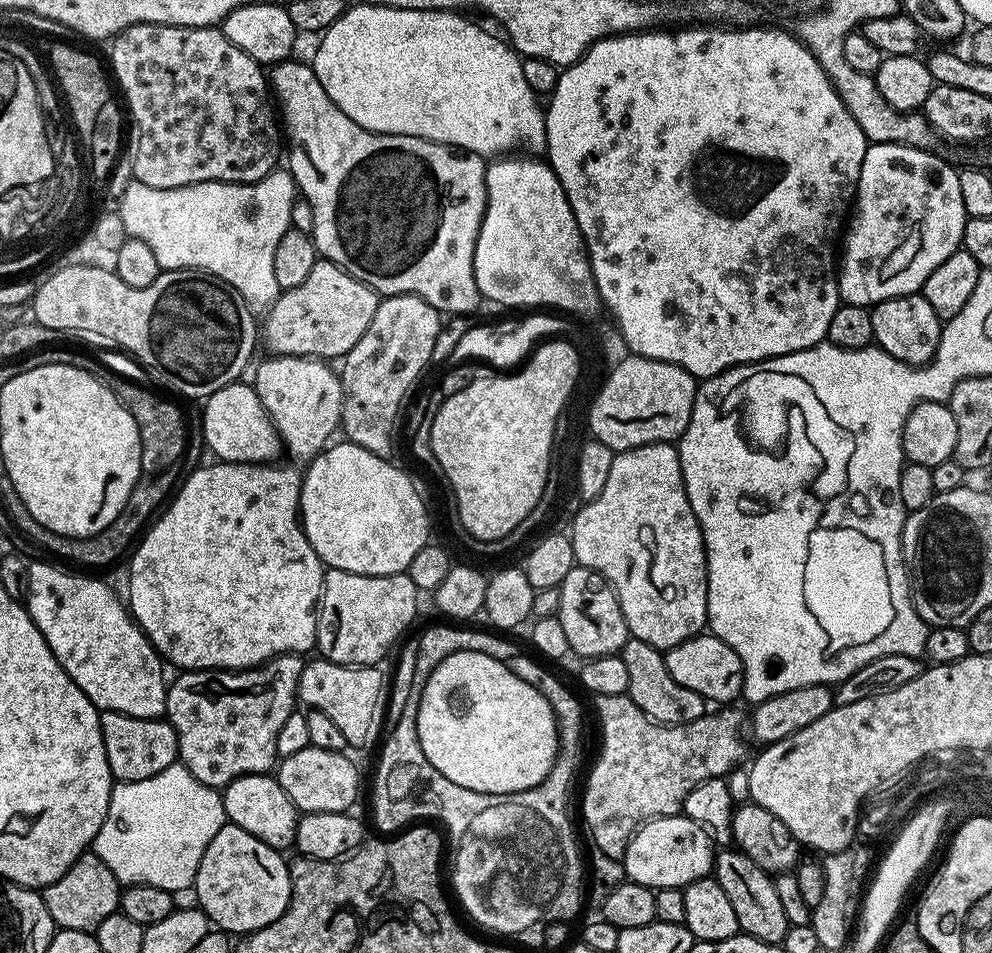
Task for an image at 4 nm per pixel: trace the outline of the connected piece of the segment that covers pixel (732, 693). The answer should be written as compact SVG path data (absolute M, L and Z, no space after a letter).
M711 634L692 636L686 642L667 649L664 661L674 682L686 686L686 690L694 690L705 701L717 700L717 705L724 706L729 702L736 702L732 700L741 699L744 691L744 667L736 651L726 646L722 638Z

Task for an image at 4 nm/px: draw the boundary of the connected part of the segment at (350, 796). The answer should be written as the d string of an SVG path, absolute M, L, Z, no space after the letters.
M311 746L306 750L298 750L298 754L290 754L279 761L278 779L290 802L294 802L294 806L304 814L349 811L360 792L360 772L355 762L343 751Z

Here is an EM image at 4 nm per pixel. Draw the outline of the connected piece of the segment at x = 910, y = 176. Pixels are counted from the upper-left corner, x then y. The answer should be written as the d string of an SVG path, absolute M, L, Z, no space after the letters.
M869 143L856 187L854 215L850 220L852 233L843 237L842 259L838 264L843 303L871 306L895 296L919 293L926 278L930 278L930 274L934 274L934 270L938 270L938 266L942 266L942 262L946 262L946 258L961 247L966 217L962 190L958 187L960 174L936 154L935 151L912 148L906 144Z

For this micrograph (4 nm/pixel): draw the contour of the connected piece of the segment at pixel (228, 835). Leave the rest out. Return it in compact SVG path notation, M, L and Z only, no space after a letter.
M225 823L224 828L214 834L214 842L206 846L206 854L202 854L194 885L195 903L219 931L229 934L247 934L274 922L274 918L278 918L288 908L292 897L289 861L280 856L283 855L277 849L266 846L266 842L254 838L254 834L246 834L246 830Z

